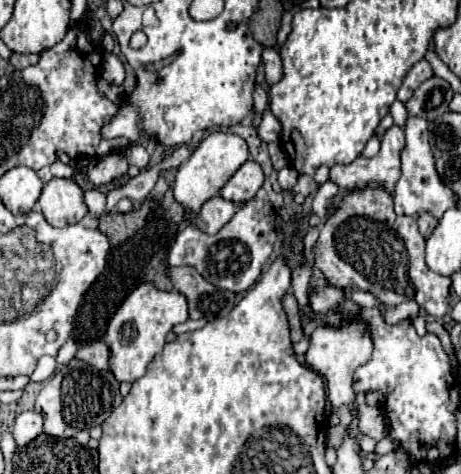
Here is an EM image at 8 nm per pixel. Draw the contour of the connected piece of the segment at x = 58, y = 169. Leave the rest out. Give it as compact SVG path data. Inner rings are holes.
M54 162L50 166L50 170L52 170L52 176L56 176L56 178L68 178L68 180L74 180L74 174L76 174L74 166L66 166L62 162Z

